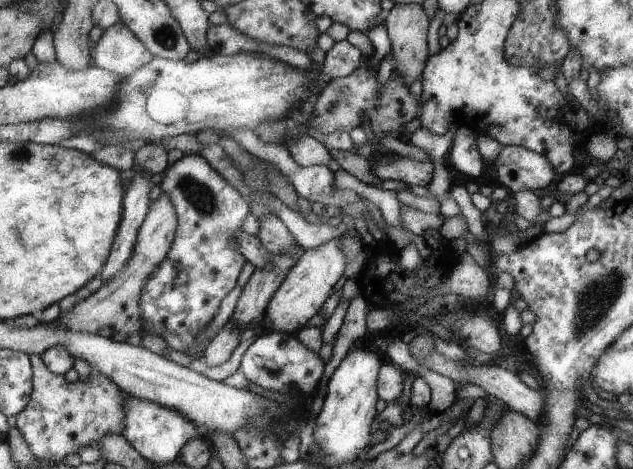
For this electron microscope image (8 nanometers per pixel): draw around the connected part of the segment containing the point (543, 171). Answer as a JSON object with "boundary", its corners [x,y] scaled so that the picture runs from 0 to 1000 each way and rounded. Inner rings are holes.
{"boundary":[[[798,309],[779,350],[785,371],[784,392],[798,397],[803,414],[817,414],[829,403],[837,407],[858,405],[861,397],[875,390],[882,380],[861,333],[820,309]]]}

